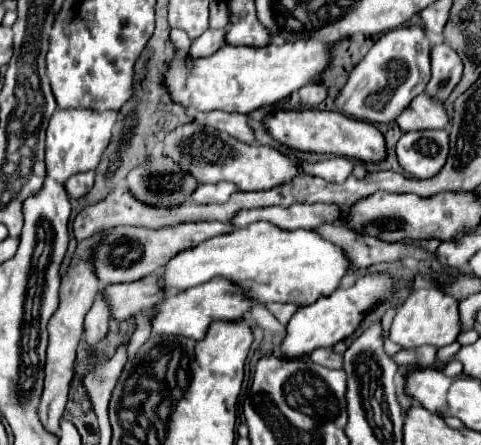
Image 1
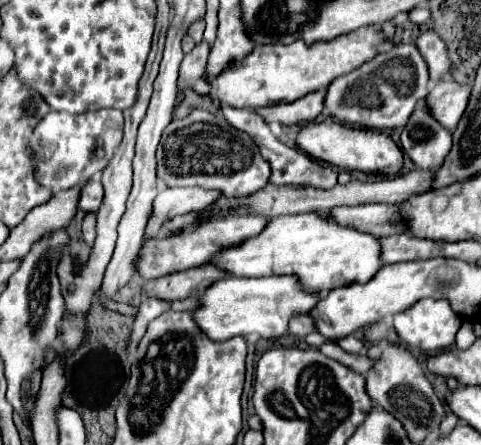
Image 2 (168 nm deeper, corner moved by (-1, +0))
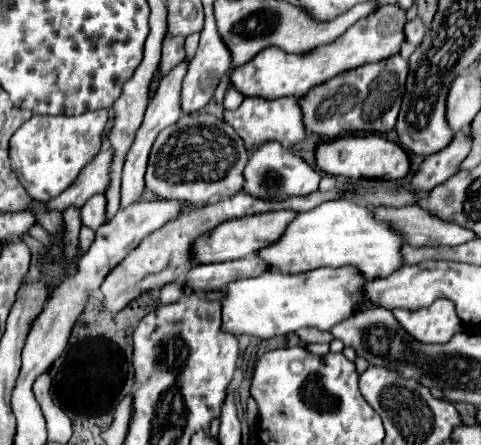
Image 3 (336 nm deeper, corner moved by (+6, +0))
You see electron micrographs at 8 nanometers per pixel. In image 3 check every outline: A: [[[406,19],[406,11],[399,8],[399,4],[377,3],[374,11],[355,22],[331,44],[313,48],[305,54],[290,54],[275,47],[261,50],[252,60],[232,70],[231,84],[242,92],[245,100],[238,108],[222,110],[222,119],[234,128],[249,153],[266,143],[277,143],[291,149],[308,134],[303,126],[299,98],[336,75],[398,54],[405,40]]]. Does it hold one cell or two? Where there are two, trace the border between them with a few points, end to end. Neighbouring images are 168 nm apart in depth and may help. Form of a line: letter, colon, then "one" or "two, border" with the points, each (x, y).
A: two, border (245, 97), (248, 95), (258, 95), (273, 99), (283, 95), (292, 95), (298, 98)

